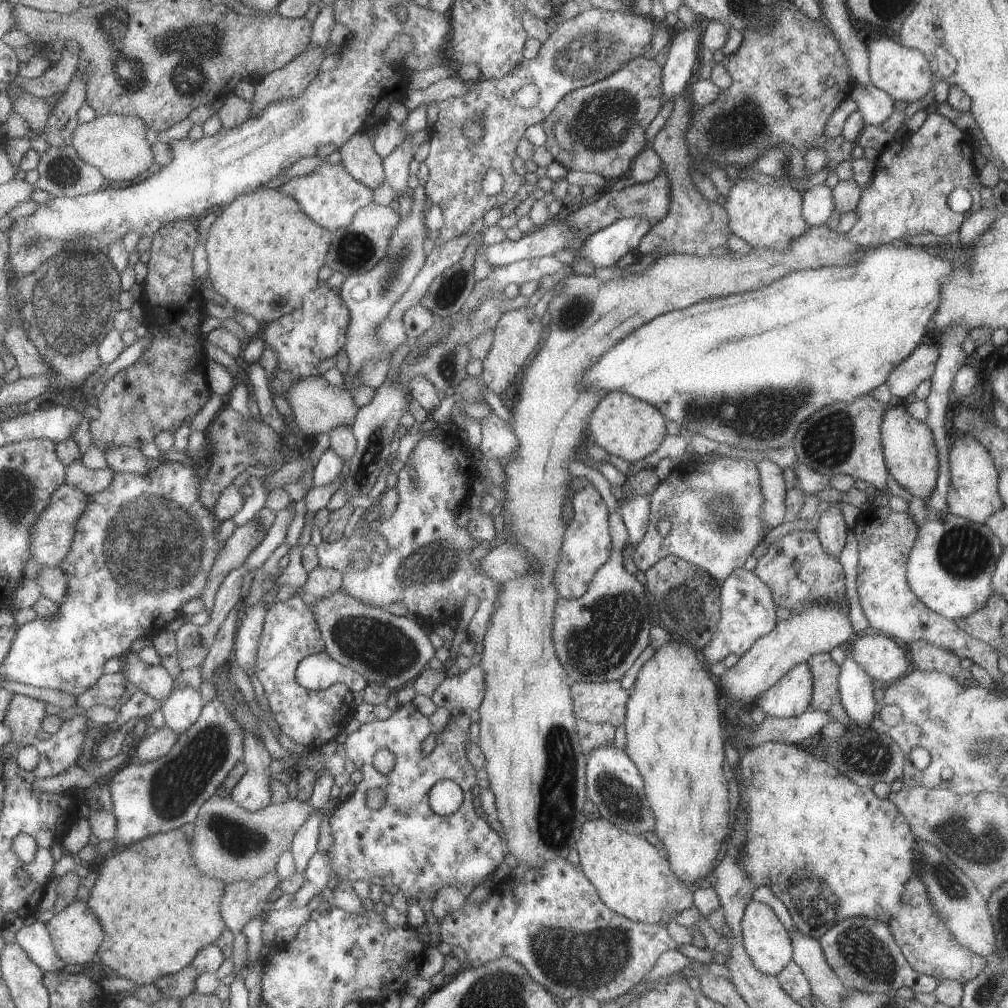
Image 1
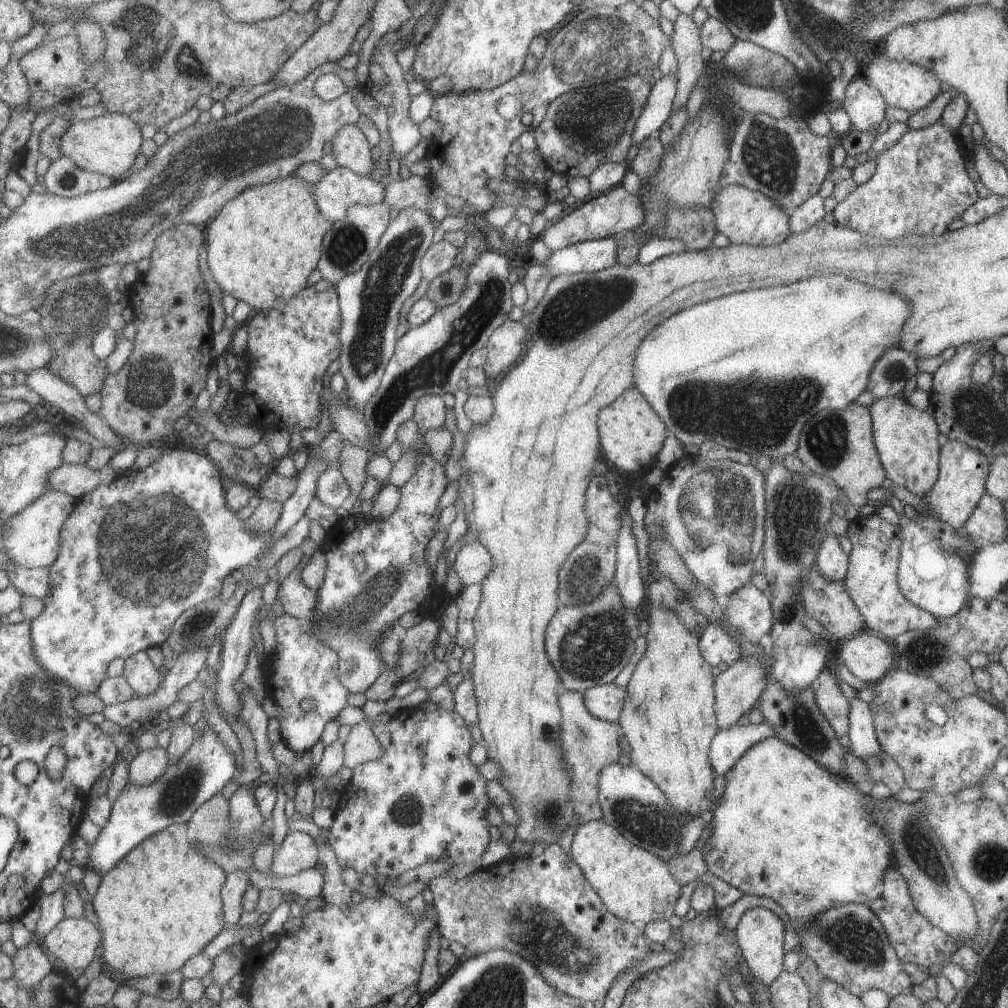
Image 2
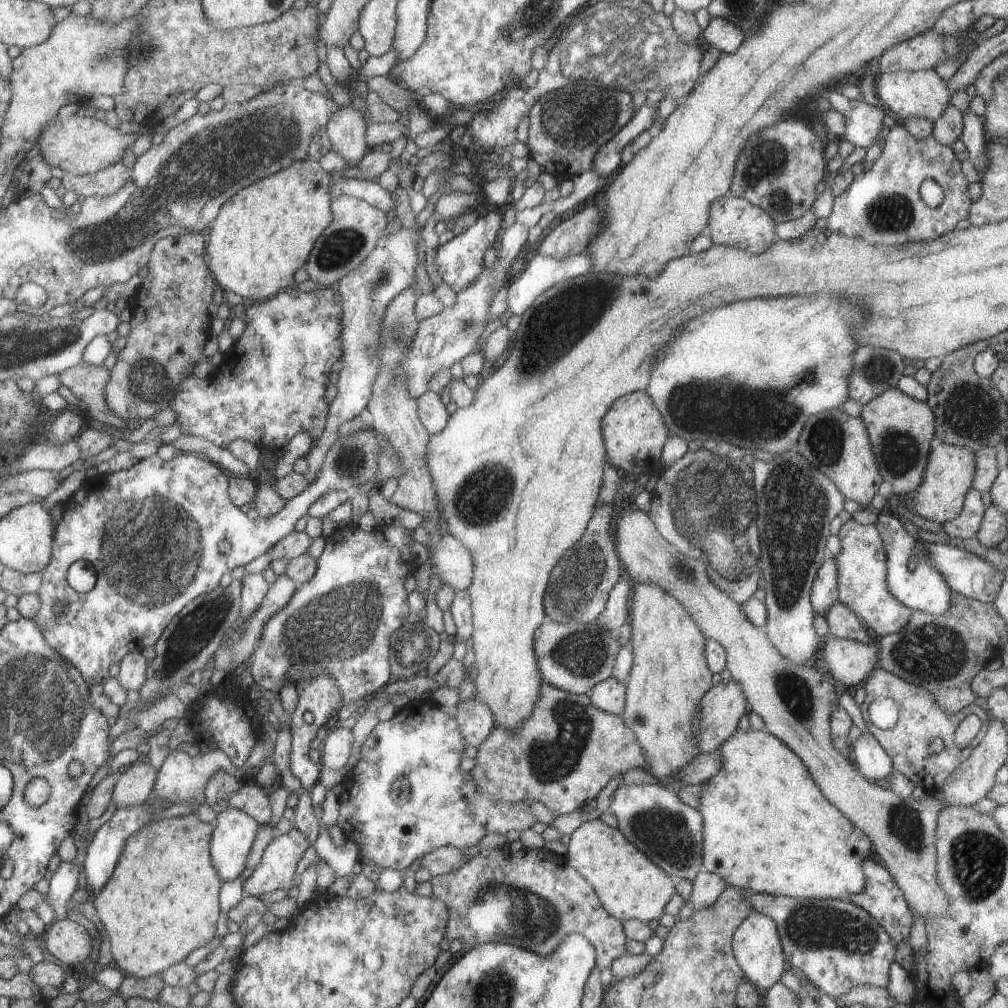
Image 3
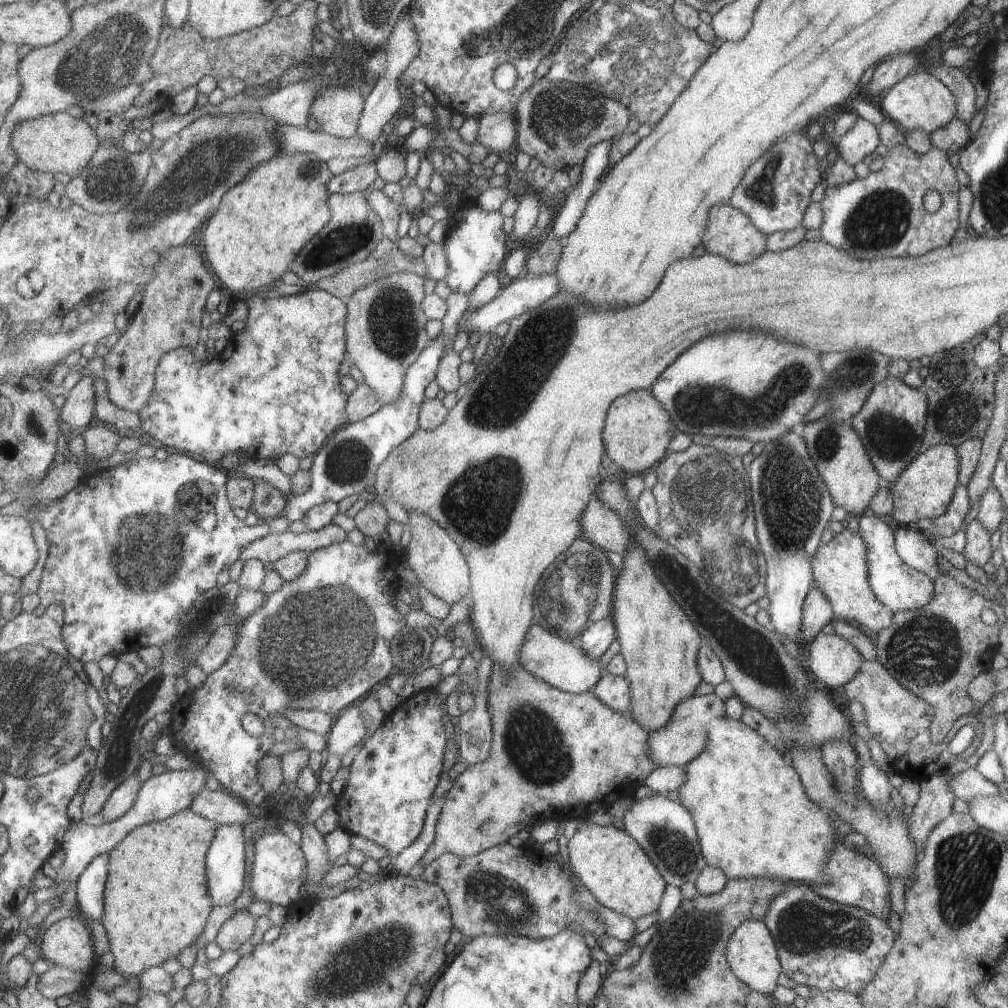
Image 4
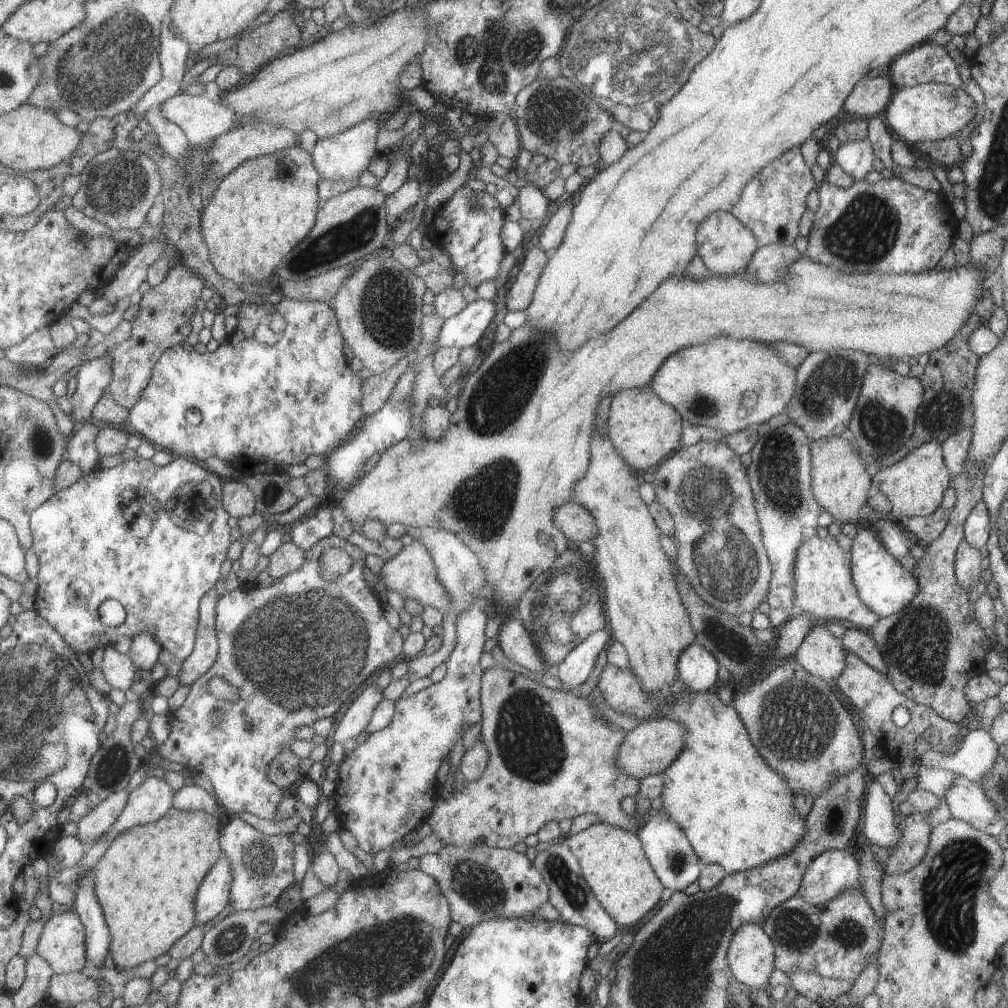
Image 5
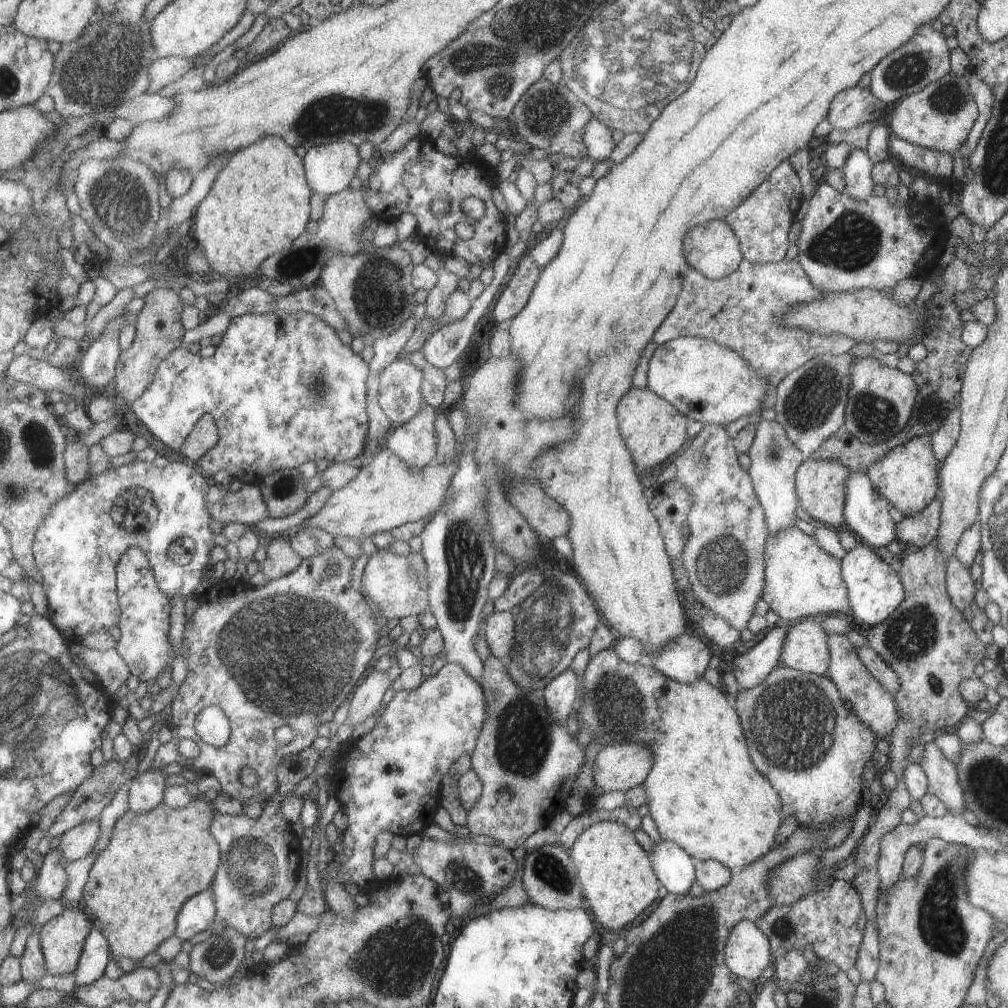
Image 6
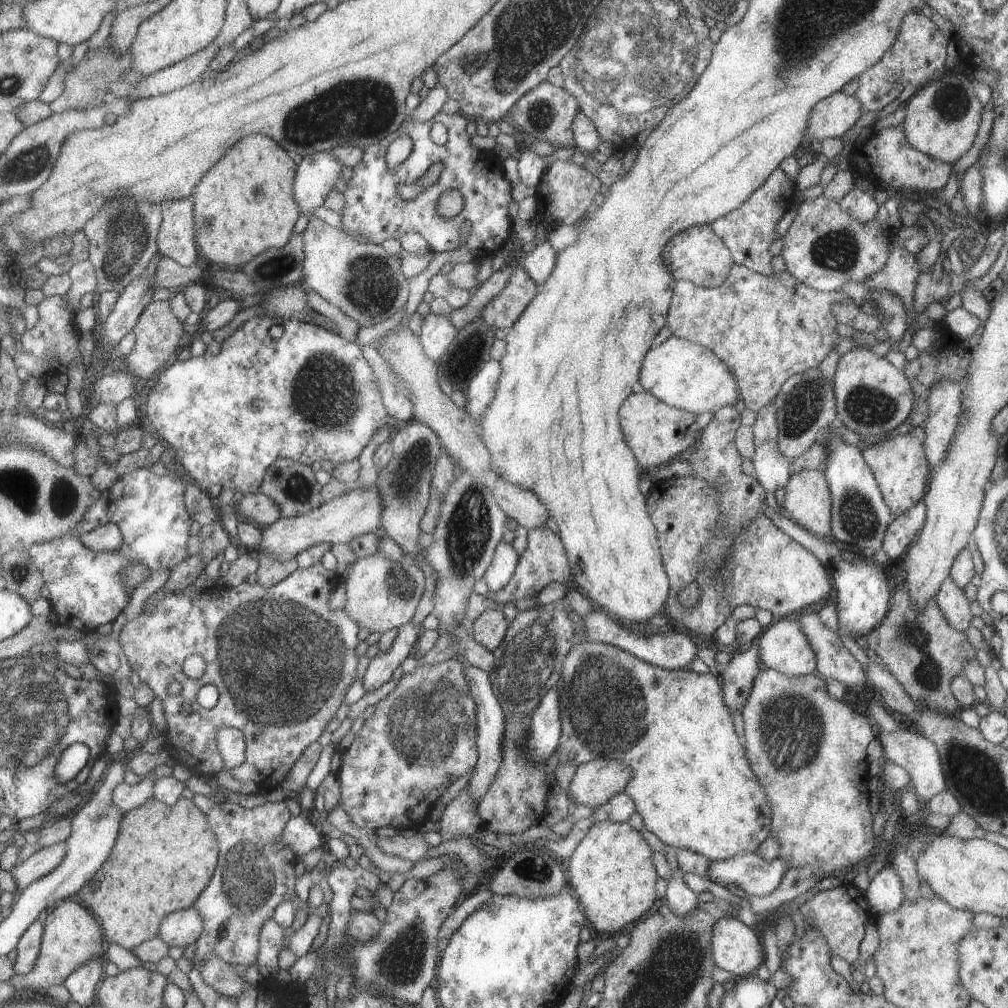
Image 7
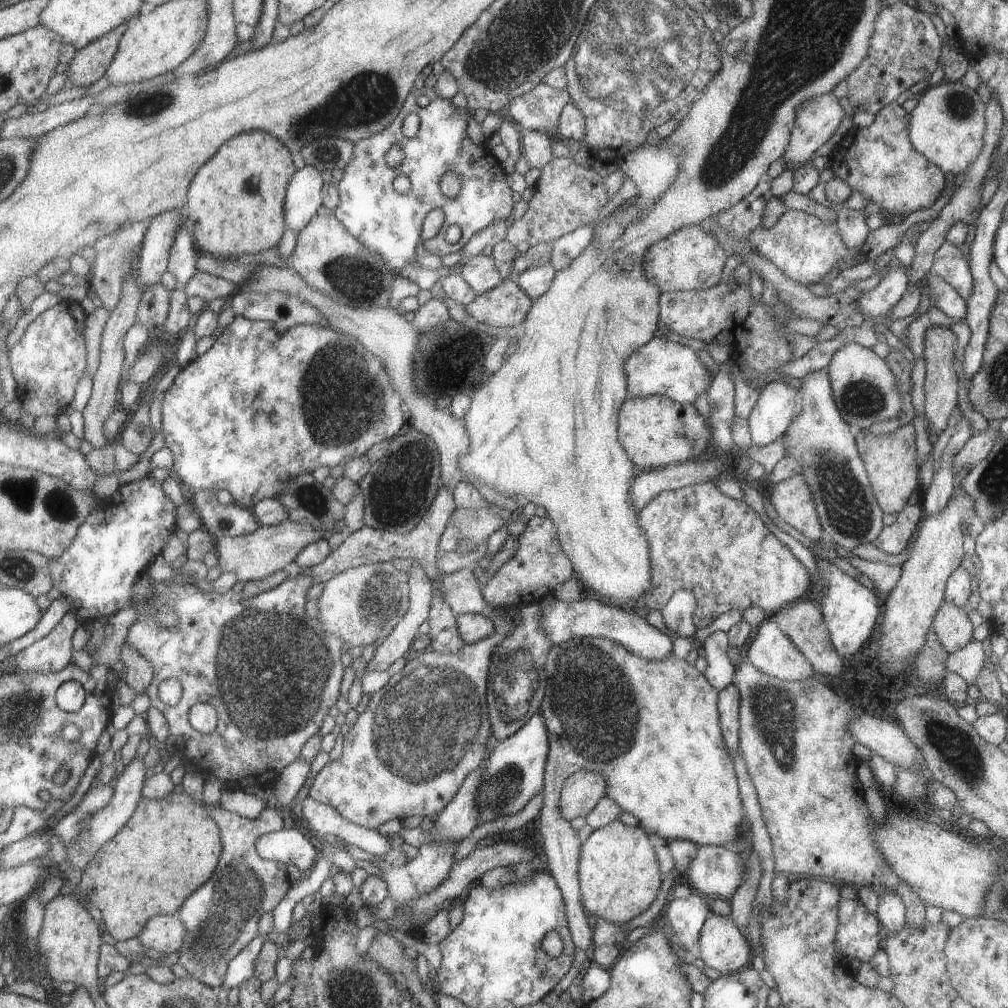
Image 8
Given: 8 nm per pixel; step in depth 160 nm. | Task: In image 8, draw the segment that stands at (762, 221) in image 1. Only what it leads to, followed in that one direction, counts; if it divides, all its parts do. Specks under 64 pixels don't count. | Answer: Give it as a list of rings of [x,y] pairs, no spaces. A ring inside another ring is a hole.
[[[685,225],[649,245],[641,255],[641,264],[644,277],[657,285],[661,293],[696,291],[711,288],[719,282],[726,257],[720,244],[701,226]]]

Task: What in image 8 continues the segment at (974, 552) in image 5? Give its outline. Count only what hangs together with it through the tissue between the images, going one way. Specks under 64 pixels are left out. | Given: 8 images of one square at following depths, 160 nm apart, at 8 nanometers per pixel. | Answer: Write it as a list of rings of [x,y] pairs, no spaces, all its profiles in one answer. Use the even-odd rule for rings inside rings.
[[[945,600],[935,613],[932,629],[936,634],[936,640],[947,654],[954,653],[973,640],[971,631],[974,627],[967,617],[967,611]]]

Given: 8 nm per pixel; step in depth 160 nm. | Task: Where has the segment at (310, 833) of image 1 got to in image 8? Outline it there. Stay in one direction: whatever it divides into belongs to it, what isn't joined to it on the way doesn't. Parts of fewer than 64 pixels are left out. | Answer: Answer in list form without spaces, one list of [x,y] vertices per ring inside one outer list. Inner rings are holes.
[[[299,757],[289,765],[275,786],[276,803],[265,808],[259,818],[250,819],[221,806],[208,806],[203,800],[206,774],[202,771],[187,773],[183,777],[183,787],[187,794],[201,801],[218,822],[222,832],[224,853],[213,876],[181,905],[178,917],[186,924],[188,933],[183,946],[178,950],[179,963],[199,982],[212,987],[220,987],[226,980],[230,962],[258,934],[259,920],[265,913],[274,911],[289,892],[292,881],[289,880],[287,865],[281,861],[270,861],[260,855],[257,848],[258,838],[285,826],[279,809],[289,802],[303,788],[305,778],[311,772],[311,763]]]

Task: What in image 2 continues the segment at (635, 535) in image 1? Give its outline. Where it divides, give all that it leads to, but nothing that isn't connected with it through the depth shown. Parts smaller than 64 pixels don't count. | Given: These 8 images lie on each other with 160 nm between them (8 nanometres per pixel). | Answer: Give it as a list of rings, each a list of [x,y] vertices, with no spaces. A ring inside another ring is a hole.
[[[623,514],[619,524],[616,545],[616,568],[612,584],[627,610],[637,612],[645,595],[645,584],[639,572],[639,556],[637,555],[635,537],[631,531],[631,517]]]

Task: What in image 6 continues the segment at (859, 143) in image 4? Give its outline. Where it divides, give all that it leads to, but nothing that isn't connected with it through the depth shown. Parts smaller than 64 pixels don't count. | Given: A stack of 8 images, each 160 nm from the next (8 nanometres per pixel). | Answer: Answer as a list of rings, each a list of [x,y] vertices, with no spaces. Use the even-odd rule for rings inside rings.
[[[853,149],[842,168],[844,174],[844,193],[858,201],[872,194],[874,182],[871,180],[872,162],[865,151]]]

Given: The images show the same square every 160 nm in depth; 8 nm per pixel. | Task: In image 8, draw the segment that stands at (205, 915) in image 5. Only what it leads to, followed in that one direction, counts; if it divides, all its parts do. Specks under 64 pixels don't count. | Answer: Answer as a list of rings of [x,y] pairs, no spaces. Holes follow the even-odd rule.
[[[178,914],[157,915],[147,922],[139,938],[146,948],[165,954],[178,952],[187,933],[187,926]]]

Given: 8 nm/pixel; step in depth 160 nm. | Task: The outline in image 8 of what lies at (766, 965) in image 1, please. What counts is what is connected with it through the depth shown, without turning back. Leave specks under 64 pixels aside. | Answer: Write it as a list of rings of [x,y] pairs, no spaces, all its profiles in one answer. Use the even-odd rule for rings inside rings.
[[[710,912],[702,924],[698,943],[698,958],[709,970],[732,973],[750,966],[753,949],[729,916]]]

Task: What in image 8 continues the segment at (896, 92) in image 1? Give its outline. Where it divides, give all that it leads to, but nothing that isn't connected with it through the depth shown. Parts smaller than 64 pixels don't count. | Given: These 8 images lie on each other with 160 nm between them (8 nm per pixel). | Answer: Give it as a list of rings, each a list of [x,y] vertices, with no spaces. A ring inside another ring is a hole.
[[[963,80],[940,82],[916,96],[918,103],[909,113],[908,137],[913,148],[945,174],[964,173],[983,146],[984,102]]]

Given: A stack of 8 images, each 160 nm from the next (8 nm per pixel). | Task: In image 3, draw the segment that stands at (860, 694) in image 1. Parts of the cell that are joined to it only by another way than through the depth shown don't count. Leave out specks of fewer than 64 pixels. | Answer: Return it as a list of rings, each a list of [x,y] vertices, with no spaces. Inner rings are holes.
[[[861,733],[850,745],[851,762],[868,781],[873,783],[888,779],[895,771],[889,755],[879,746],[871,733]]]

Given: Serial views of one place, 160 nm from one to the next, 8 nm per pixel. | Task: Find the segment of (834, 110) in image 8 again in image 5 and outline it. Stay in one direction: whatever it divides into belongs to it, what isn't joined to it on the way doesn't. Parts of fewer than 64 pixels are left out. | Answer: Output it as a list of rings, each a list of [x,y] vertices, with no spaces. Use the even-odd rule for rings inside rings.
[[[883,71],[874,78],[863,76],[843,101],[843,110],[857,119],[868,120],[886,109],[892,93],[890,80]]]

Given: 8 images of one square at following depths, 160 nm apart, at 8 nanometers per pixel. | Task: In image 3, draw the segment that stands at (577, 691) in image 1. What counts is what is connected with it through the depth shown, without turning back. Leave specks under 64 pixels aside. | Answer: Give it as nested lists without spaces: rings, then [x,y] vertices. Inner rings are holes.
[[[610,676],[593,686],[587,697],[595,708],[621,716],[626,701],[626,685]]]

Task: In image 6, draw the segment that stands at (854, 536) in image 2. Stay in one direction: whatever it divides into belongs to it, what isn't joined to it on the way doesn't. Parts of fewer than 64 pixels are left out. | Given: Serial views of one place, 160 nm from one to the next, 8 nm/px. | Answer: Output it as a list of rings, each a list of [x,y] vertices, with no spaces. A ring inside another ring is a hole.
[[[794,526],[779,529],[776,533],[768,532],[763,556],[764,585],[760,598],[782,623],[792,623],[803,618],[818,619],[831,614],[845,615],[851,620],[839,559],[819,548],[813,537]]]

